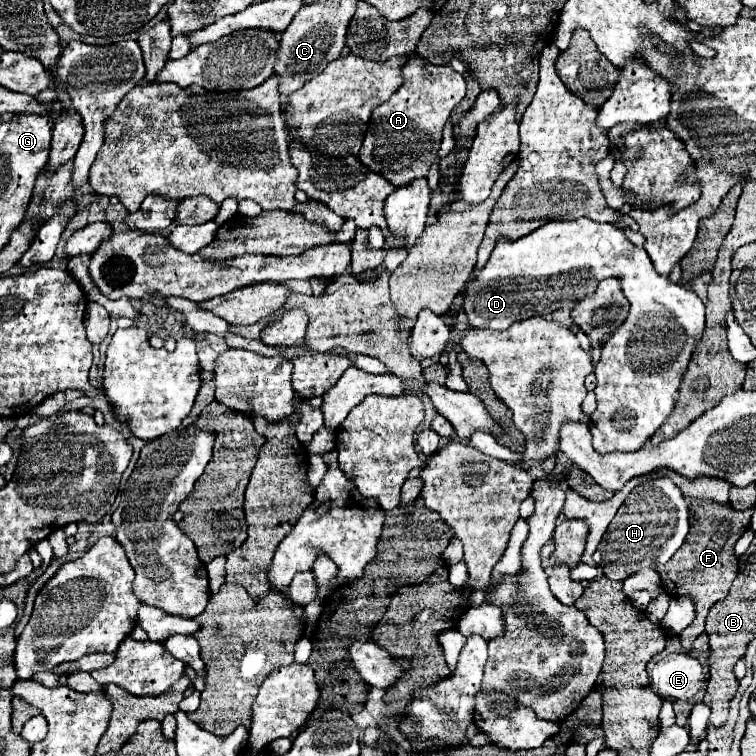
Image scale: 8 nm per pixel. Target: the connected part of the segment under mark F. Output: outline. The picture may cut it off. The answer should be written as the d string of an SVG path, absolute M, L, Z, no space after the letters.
M692 501L692 505L690 505L690 533L688 533L684 547L680 551L676 551L674 557L666 565L656 565L656 571L660 573L664 589L670 597L690 595L692 601L696 603L698 617L680 635L684 649L690 649L694 639L704 633L704 621L706 621L710 607L728 595L728 589L738 573L734 545L740 539L740 535L750 527L750 517L752 517L752 509L736 511L736 509L728 507L728 503L718 505L718 503Z

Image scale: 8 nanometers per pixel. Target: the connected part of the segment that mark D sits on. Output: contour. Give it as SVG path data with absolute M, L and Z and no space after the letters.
M576 219L576 221L550 221L516 241L500 237L488 263L476 273L476 279L464 287L462 309L468 317L470 327L500 331L516 321L534 315L548 315L570 301L580 301L586 295L592 295L592 291L604 277L616 277L620 281L622 291L630 301L630 313L628 321L624 323L624 329L618 329L602 345L602 357L594 367L594 373L598 377L598 385L594 389L598 399L598 409L590 415L592 445L598 453L638 451L674 409L676 391L686 373L696 343L700 341L704 331L704 303L692 289L684 289L682 285L672 283L668 277L658 275L648 253L632 245L624 237L622 229L618 229L612 223Z

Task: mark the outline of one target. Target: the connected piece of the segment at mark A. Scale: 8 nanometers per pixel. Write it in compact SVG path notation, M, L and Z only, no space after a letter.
M412 55L402 67L402 85L380 107L372 111L368 131L358 159L372 171L384 175L394 187L408 185L416 177L426 177L430 163L442 143L442 127L450 119L452 109L466 95L466 79L450 65L432 65Z

